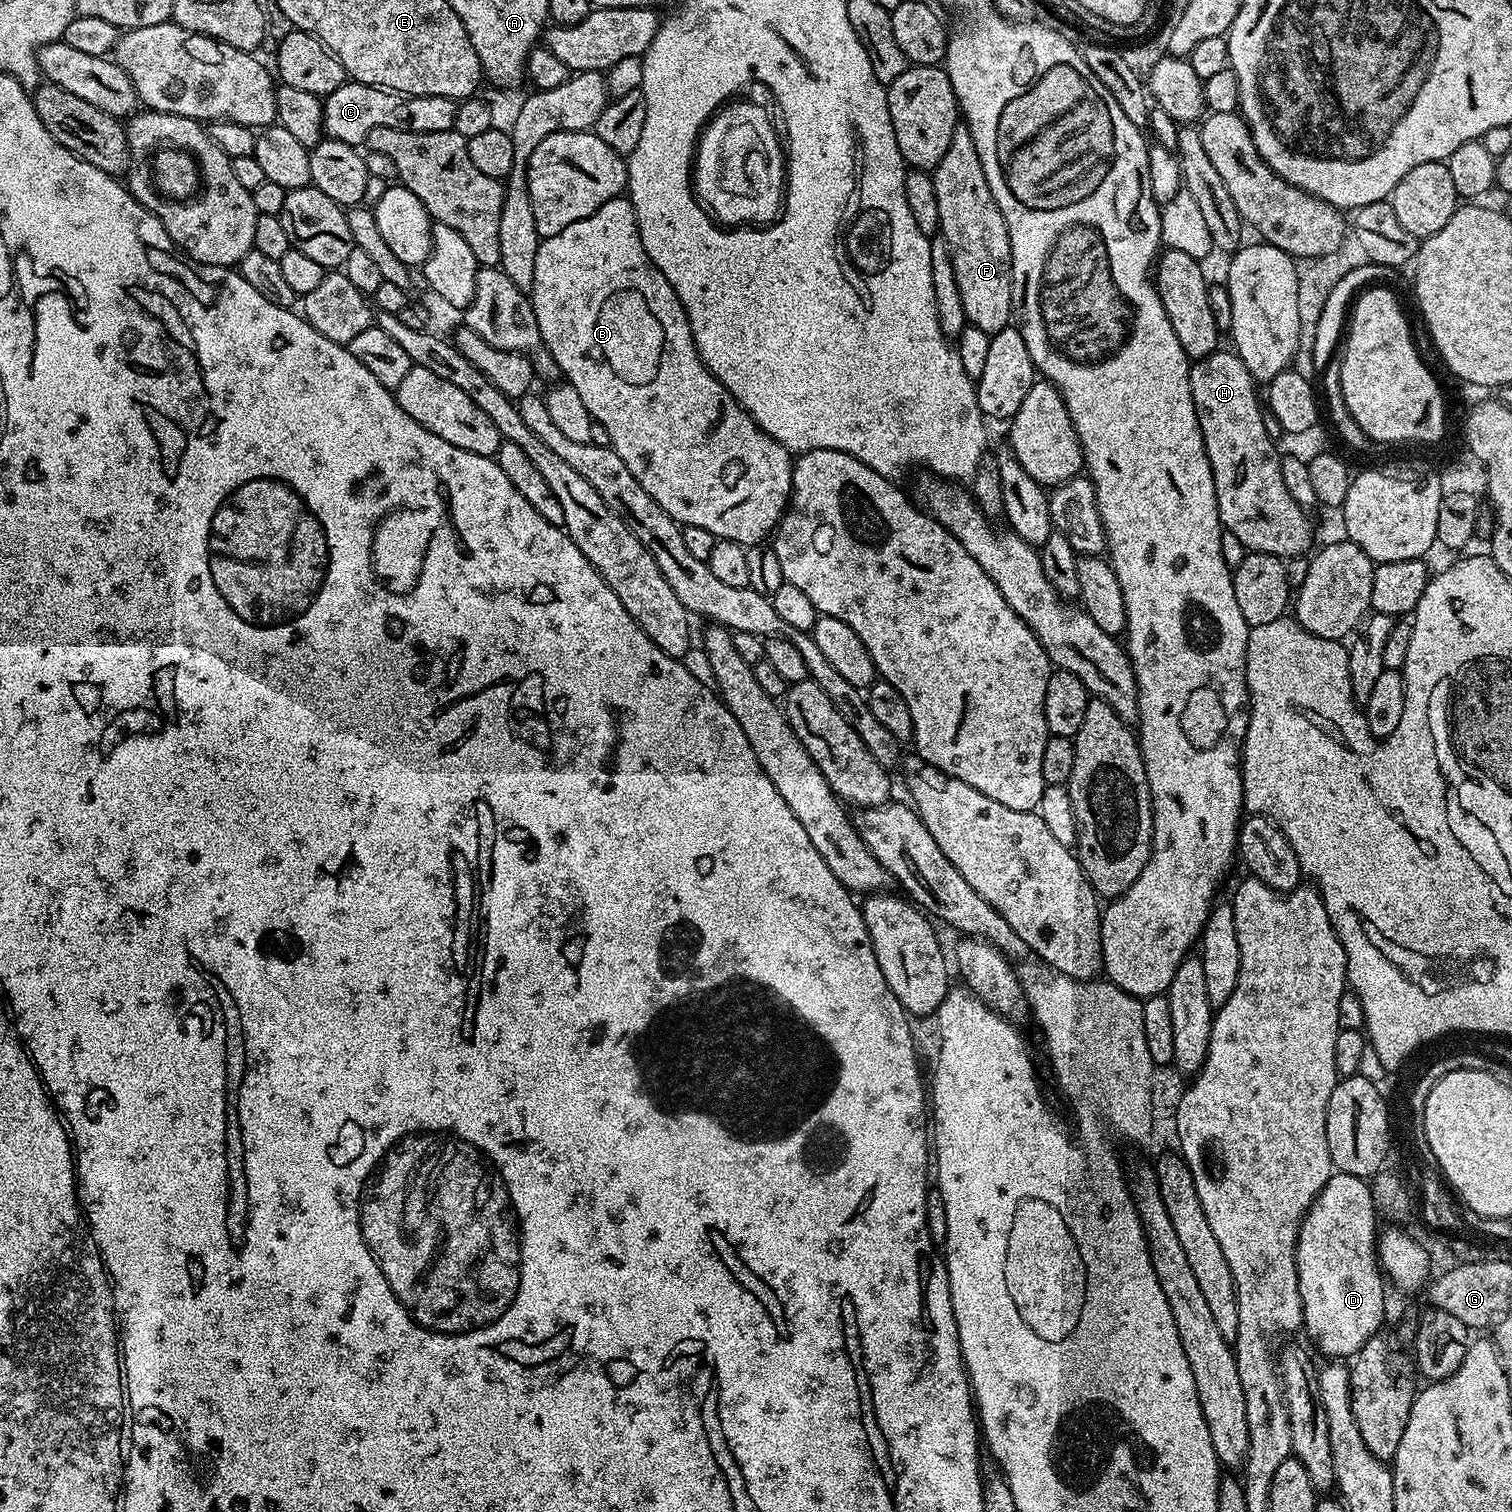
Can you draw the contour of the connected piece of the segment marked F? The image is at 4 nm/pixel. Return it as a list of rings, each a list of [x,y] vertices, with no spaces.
[[[958,126],[954,130],[954,138],[950,138],[950,146],[946,154],[942,154],[942,162],[938,162],[931,178],[934,198],[938,198],[938,232],[950,250],[954,278],[958,278],[958,294],[962,294],[962,310],[966,310],[968,324],[978,326],[978,330],[986,330],[986,334],[992,336],[998,330],[1009,327],[1014,320],[1010,234],[1006,230],[1006,218],[1002,218],[1002,210],[998,210],[998,202],[994,202],[994,194],[990,194],[990,182],[986,182],[982,162],[978,162],[978,149],[974,147],[974,138],[967,126]]]

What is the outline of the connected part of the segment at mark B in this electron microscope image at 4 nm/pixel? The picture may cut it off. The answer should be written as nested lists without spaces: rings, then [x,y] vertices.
[[[618,195],[610,202],[598,206],[594,214],[578,222],[570,222],[566,230],[558,230],[558,234],[543,237],[538,246],[538,258],[534,258],[534,282],[530,299],[534,314],[538,318],[540,343],[560,367],[561,377],[570,386],[574,386],[574,390],[578,390],[578,395],[581,396],[586,410],[590,410],[593,421],[606,430],[610,447],[616,451],[618,458],[622,458],[622,462],[626,462],[630,474],[634,474],[634,478],[642,482],[642,490],[646,490],[646,494],[650,494],[650,498],[654,498],[654,502],[658,502],[658,506],[662,506],[662,510],[666,510],[670,518],[674,518],[681,526],[702,526],[710,530],[710,534],[714,534],[718,540],[729,540],[745,546],[767,541],[775,533],[792,499],[793,453],[759,428],[754,418],[750,418],[748,411],[736,403],[726,386],[722,386],[722,382],[718,382],[715,374],[702,362],[692,337],[690,322],[686,318],[686,310],[678,294],[674,294],[674,286],[666,282],[666,278],[650,262],[642,246],[631,200]]]

